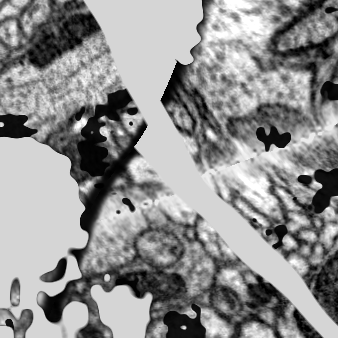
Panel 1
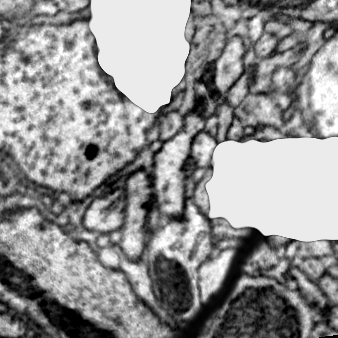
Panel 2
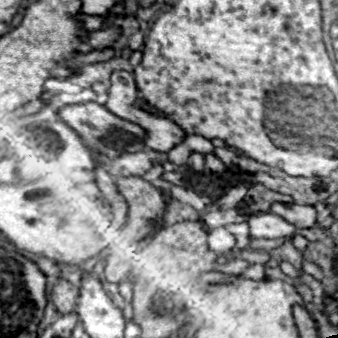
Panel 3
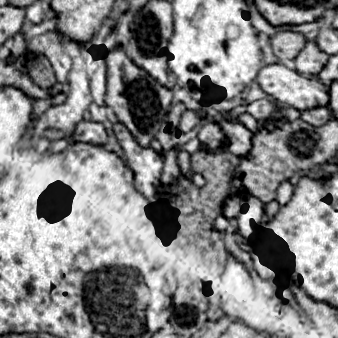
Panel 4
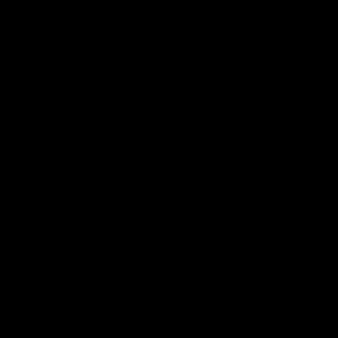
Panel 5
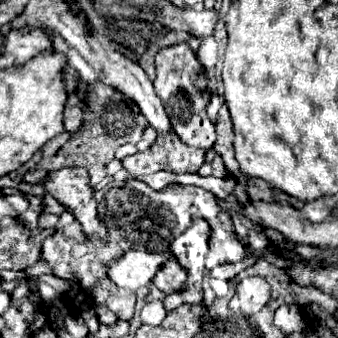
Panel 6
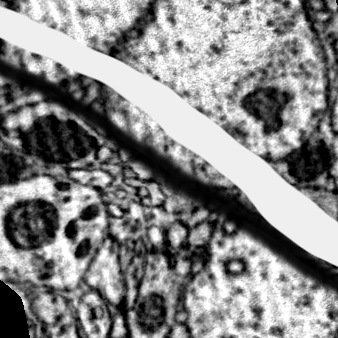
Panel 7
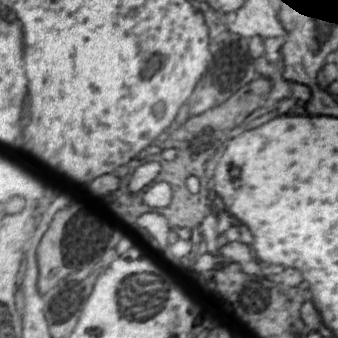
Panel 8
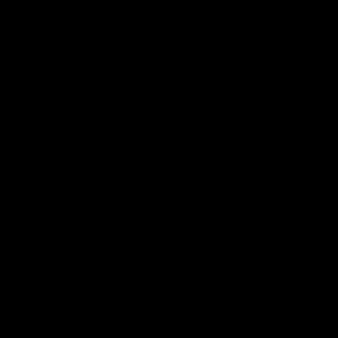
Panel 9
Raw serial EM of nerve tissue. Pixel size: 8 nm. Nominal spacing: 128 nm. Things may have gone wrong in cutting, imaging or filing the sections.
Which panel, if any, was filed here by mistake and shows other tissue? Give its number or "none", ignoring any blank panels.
6

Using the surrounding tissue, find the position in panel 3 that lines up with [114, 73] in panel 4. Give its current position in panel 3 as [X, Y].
[59, 106]

